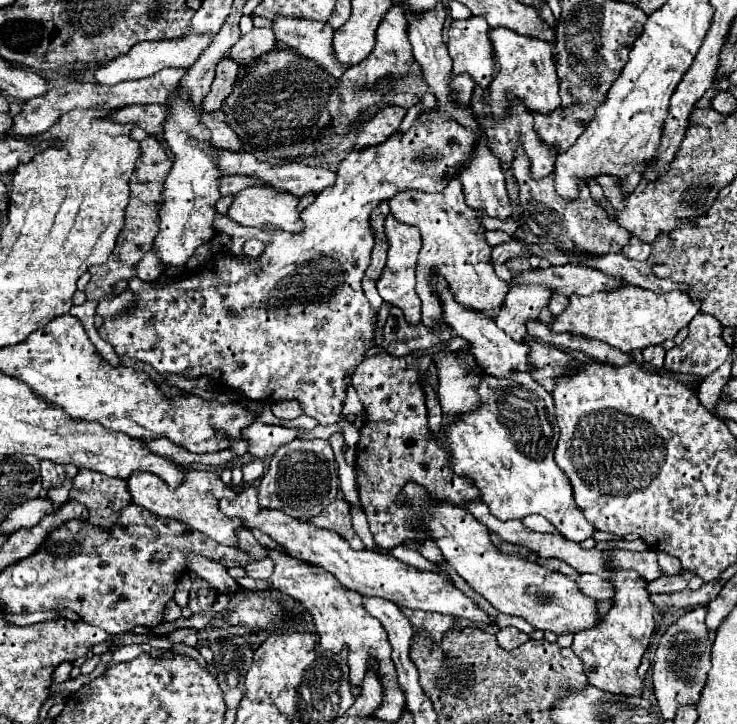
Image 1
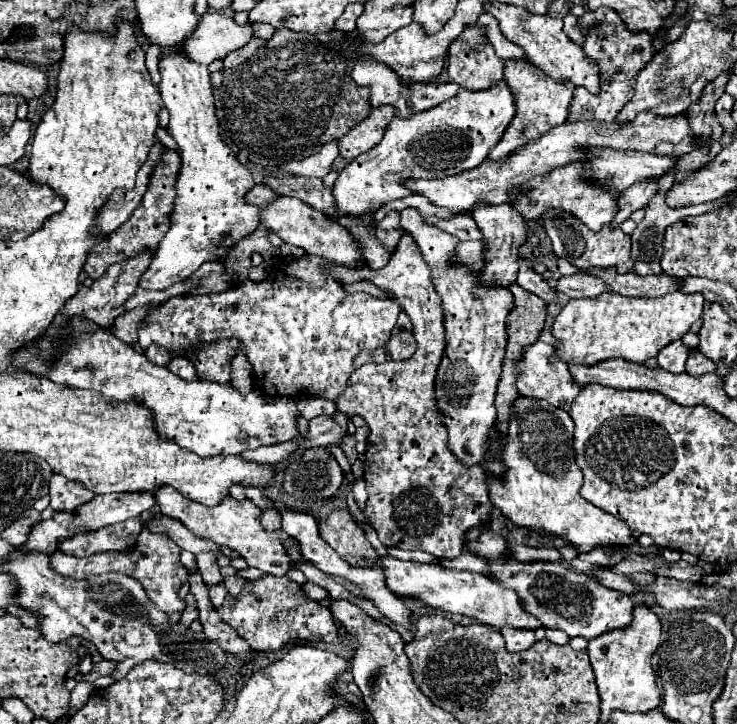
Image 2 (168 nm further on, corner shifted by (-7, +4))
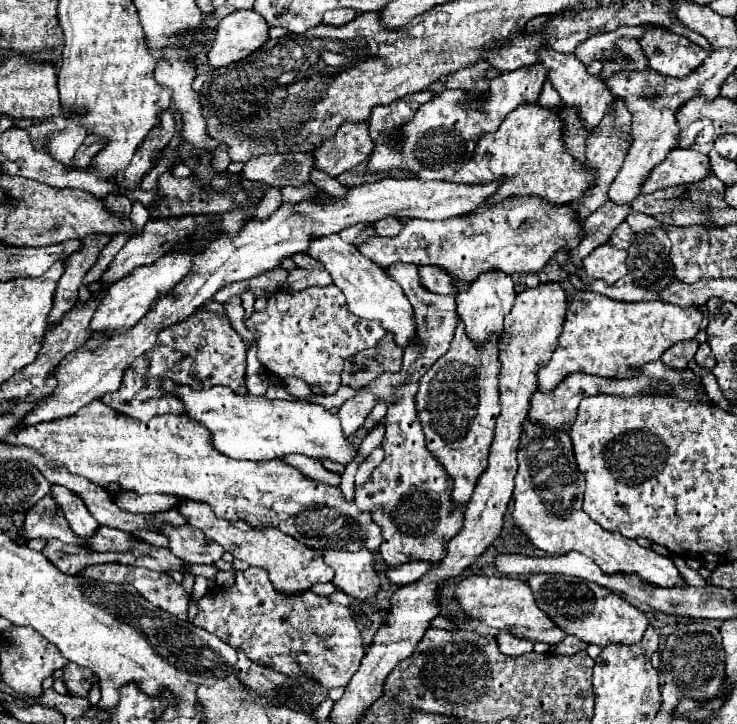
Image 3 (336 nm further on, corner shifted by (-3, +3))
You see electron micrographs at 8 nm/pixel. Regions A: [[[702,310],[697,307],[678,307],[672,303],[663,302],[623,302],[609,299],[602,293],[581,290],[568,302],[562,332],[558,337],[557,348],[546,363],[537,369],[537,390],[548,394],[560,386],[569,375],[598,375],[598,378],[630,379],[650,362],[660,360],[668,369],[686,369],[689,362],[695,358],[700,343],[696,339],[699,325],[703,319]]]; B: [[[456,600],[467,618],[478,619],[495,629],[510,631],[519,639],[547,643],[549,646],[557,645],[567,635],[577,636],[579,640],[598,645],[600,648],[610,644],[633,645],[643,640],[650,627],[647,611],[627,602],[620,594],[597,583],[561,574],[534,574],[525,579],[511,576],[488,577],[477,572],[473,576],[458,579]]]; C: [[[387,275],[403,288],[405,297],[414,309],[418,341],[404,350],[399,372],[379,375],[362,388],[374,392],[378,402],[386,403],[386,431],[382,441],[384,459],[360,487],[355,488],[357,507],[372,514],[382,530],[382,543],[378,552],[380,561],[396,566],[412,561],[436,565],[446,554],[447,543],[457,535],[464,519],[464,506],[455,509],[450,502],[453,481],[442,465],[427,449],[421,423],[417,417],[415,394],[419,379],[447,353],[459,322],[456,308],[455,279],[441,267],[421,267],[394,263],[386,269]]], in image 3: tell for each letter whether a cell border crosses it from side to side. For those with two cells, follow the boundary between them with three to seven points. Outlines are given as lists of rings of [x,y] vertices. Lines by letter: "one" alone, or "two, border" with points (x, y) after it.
A: two, border (695, 339), (677, 342), (660, 359)
B: two, border (526, 579), (525, 581), (537, 605), (568, 634)
C: two, border (418, 268), (419, 282), (429, 291), (455, 296)

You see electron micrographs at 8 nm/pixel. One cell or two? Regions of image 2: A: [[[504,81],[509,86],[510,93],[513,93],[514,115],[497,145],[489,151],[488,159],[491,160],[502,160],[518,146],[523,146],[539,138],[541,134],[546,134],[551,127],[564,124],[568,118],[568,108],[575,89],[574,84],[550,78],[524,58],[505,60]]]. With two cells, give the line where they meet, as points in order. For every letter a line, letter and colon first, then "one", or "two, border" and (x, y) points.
A: one

